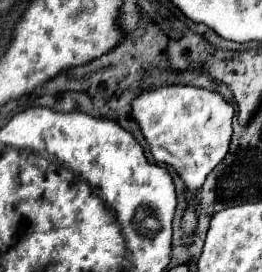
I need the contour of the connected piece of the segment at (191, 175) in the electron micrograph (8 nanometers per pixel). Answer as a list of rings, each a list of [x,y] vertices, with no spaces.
[[[168,85],[154,91],[142,91],[132,101],[132,115],[138,121],[150,153],[156,163],[174,167],[174,171],[184,181],[194,203],[188,203],[182,215],[182,229],[186,237],[192,237],[198,227],[198,203],[196,195],[204,185],[208,173],[226,157],[228,143],[232,137],[232,105],[218,93],[188,87],[188,85]]]

